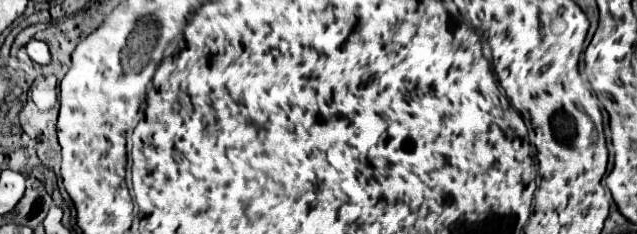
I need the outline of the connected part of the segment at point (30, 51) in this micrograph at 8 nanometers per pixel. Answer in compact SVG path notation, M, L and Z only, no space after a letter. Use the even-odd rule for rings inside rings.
M31 40L31 42L25 46L25 50L27 50L27 56L29 56L35 64L45 66L45 64L49 64L49 60L51 60L51 56L49 56L49 48L47 48L45 42Z

